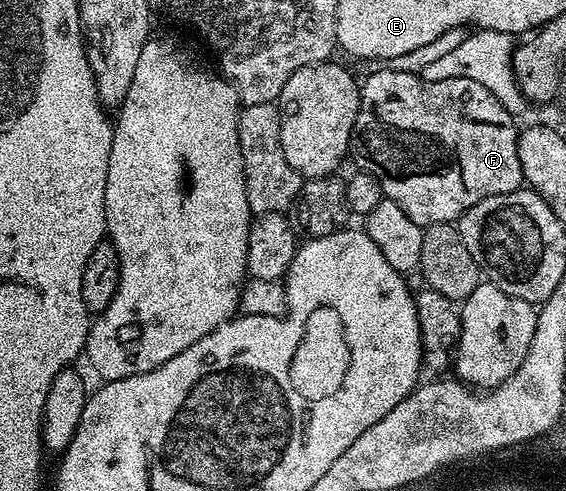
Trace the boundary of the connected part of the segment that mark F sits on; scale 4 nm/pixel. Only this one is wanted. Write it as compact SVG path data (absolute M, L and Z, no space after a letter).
M378 67L378 70L366 82L363 80L360 85L358 114L356 115L354 130L350 136L349 156L352 161L354 157L355 163L358 164L355 166L361 172L372 175L378 180L382 188L383 198L396 203L396 207L400 207L400 211L404 211L404 215L408 215L408 219L412 219L412 223L423 227L445 225L457 222L459 217L464 216L472 207L476 207L476 203L480 203L492 195L508 195L512 191L523 188L522 164L518 154L520 129L519 126L514 126L514 121L516 121L515 114L509 113L500 103L500 99L496 99L496 95L492 95L492 91L488 91L488 87L480 87L480 83L476 83L476 79L425 81L423 77L416 73L405 73L389 67Z

